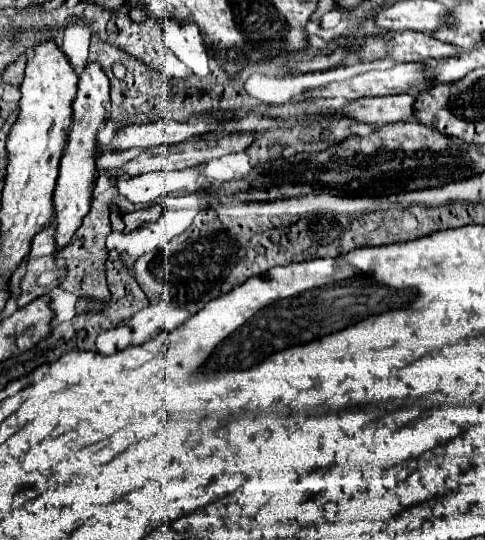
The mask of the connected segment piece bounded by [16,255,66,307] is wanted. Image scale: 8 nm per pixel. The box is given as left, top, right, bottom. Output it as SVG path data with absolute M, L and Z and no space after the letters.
M54 255L30 259L26 267L26 275L20 281L22 293L16 297L16 305L24 307L36 297L46 295L46 291L58 286L65 276L66 269L57 267Z

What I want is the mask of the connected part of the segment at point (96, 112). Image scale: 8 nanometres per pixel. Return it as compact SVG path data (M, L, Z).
M86 63L84 71L78 77L78 93L72 101L74 109L74 129L68 137L66 155L60 161L60 175L54 189L54 245L56 251L70 243L70 237L80 227L84 215L90 211L92 191L94 191L94 177L96 177L96 159L94 159L94 143L96 131L100 123L106 119L104 101L110 99L108 77L102 71L100 63Z

